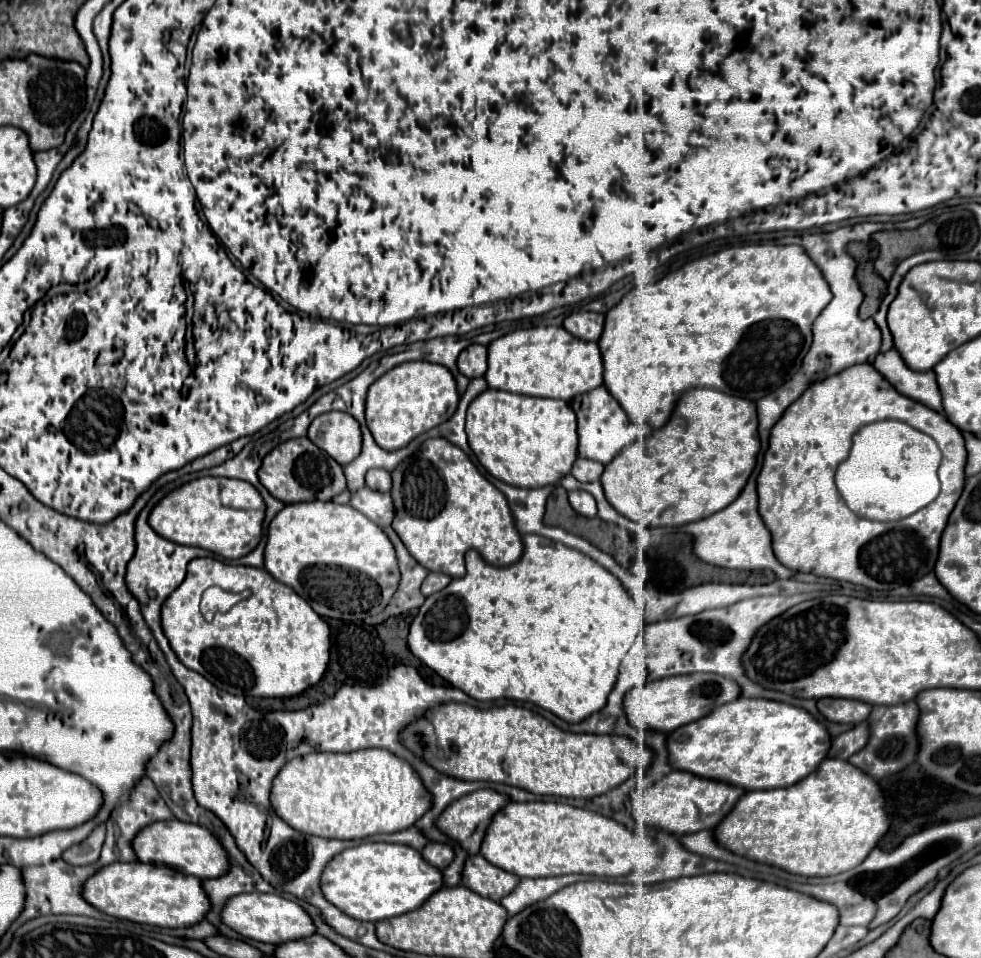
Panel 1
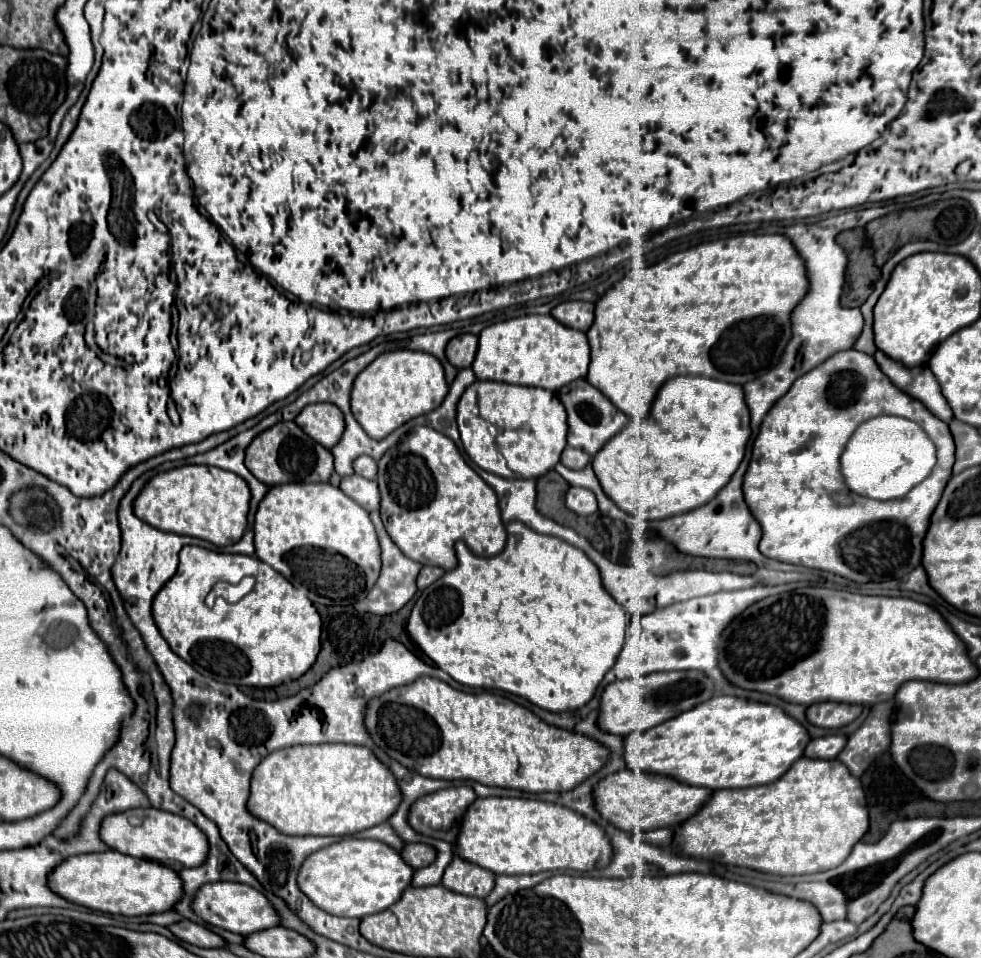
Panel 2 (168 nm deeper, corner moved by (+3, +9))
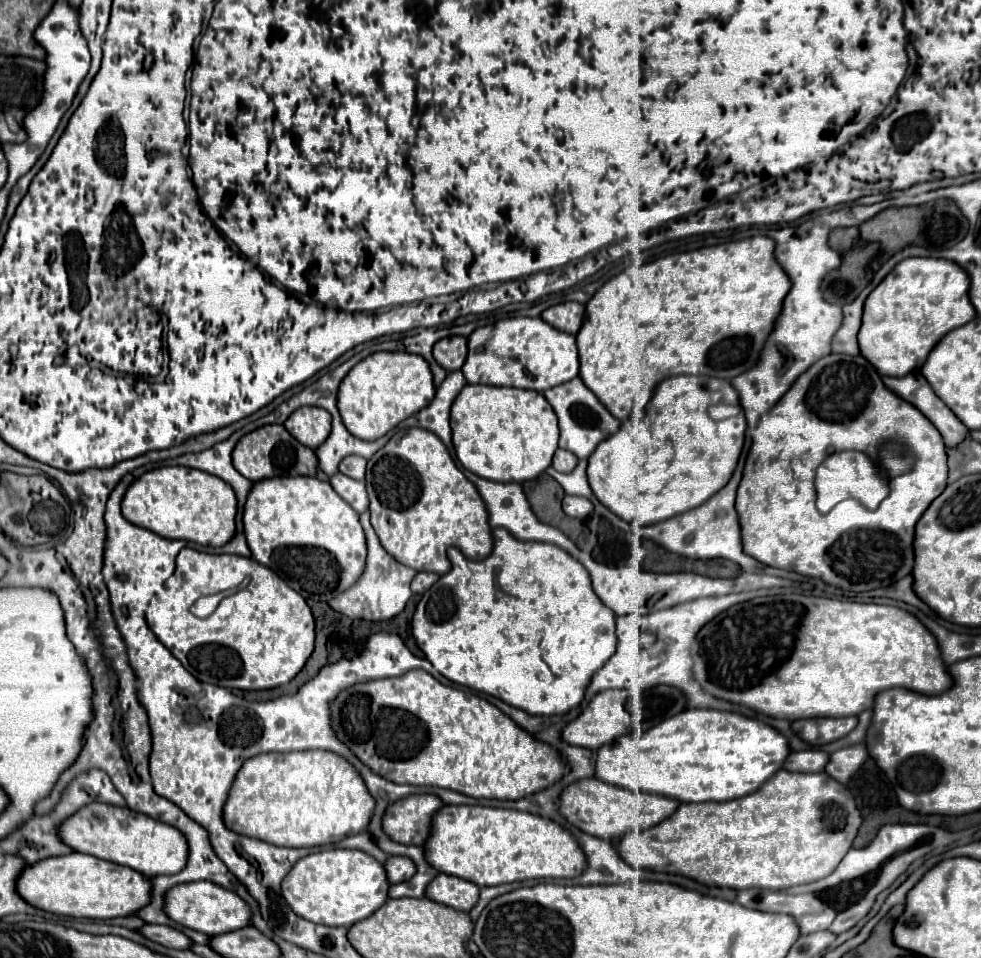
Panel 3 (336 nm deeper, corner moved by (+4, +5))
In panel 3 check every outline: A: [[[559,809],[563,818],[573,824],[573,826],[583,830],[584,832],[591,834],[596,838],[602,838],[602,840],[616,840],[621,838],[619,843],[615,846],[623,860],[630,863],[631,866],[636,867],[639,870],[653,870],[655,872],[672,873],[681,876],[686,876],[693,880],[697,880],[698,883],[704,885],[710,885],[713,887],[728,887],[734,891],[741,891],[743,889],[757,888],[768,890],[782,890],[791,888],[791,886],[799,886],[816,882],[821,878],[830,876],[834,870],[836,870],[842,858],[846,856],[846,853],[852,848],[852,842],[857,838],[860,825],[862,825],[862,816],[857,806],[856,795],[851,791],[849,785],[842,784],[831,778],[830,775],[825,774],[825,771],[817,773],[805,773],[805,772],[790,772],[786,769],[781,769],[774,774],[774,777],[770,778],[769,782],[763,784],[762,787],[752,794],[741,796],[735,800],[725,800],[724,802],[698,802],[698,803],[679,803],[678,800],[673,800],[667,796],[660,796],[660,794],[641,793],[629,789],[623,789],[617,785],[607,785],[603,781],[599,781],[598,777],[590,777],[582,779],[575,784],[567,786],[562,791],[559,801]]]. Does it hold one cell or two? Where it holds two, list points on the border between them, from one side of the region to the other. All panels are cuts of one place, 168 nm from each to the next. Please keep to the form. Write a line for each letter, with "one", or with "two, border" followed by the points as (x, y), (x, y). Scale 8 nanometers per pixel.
A: two, border (681, 803), (671, 815), (655, 825), (645, 829), (628, 831), (621, 838)

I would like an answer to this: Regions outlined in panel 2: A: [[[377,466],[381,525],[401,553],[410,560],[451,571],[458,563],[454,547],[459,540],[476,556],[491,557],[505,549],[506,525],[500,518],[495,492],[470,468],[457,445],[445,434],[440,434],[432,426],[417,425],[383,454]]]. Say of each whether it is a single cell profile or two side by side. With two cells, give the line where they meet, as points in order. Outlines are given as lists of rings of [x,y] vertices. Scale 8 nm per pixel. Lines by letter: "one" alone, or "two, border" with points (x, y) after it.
A: one

